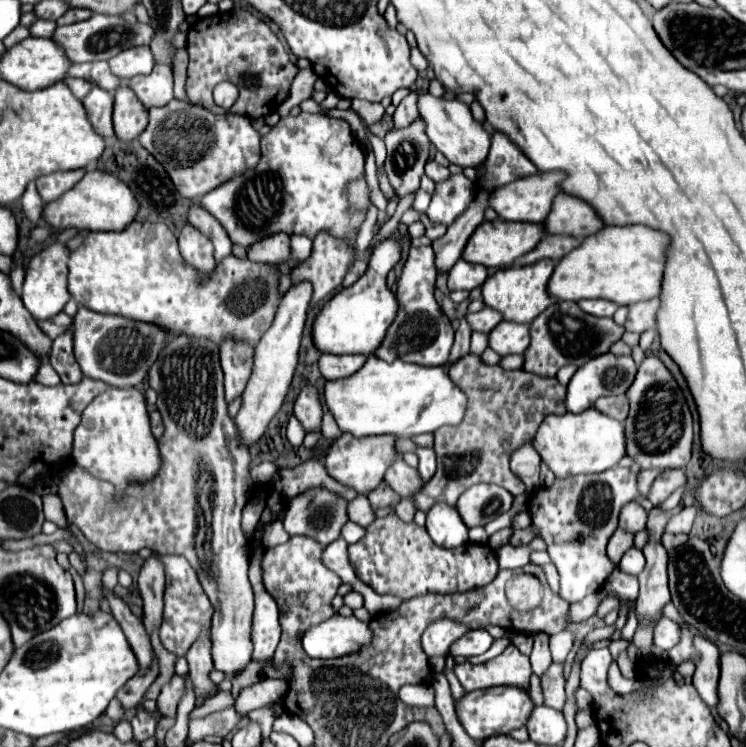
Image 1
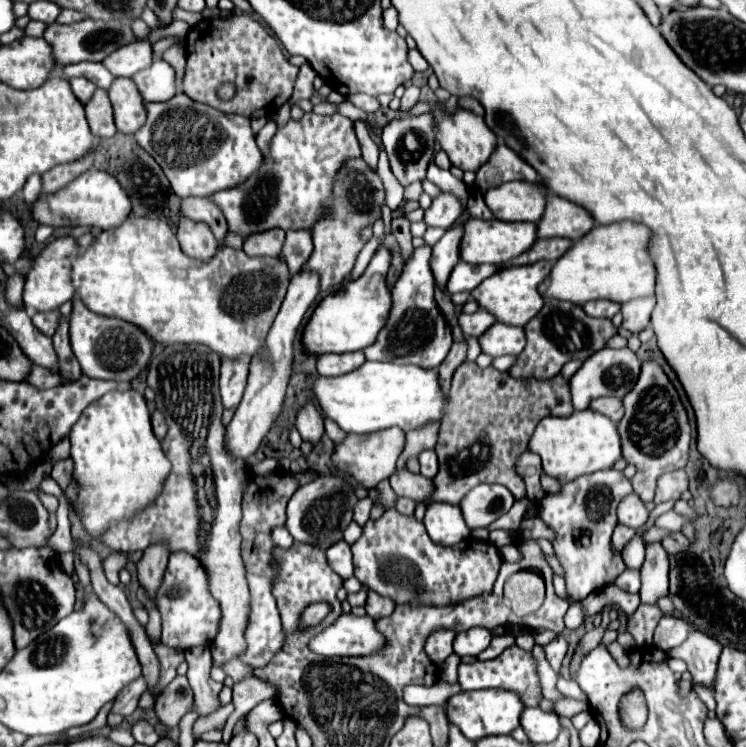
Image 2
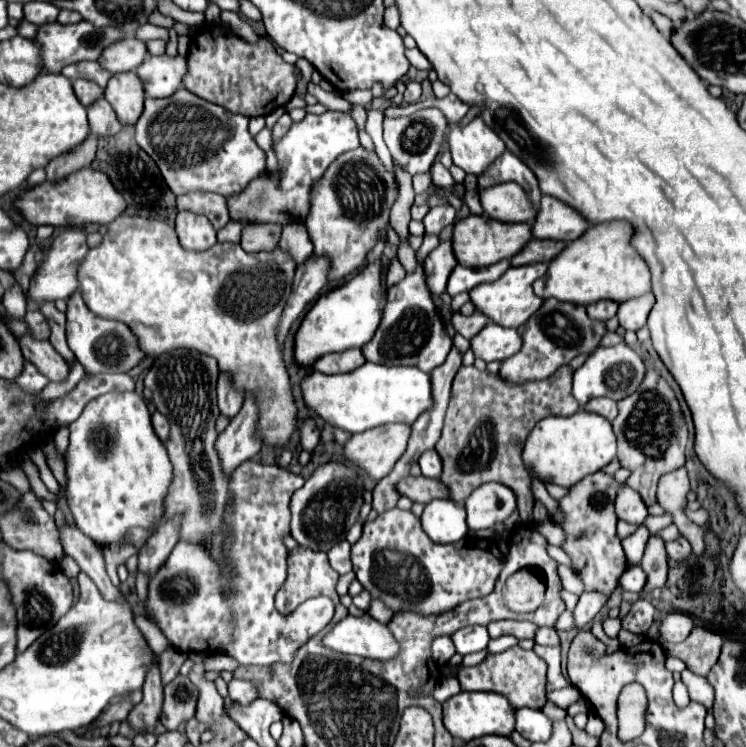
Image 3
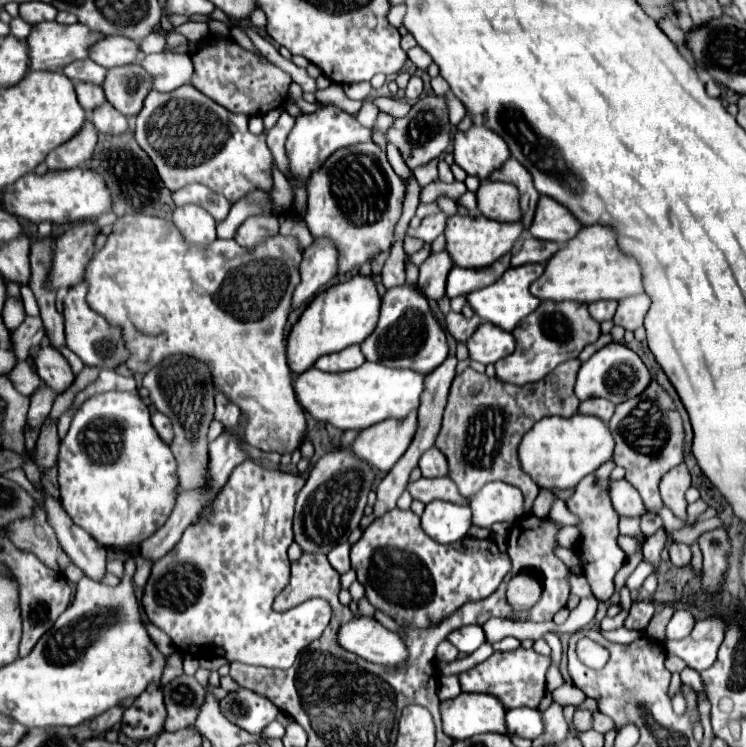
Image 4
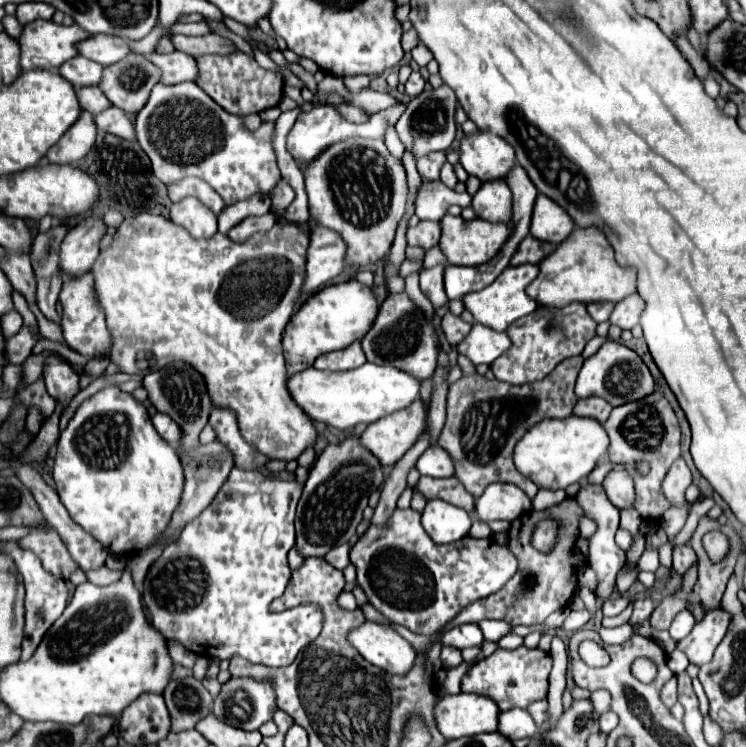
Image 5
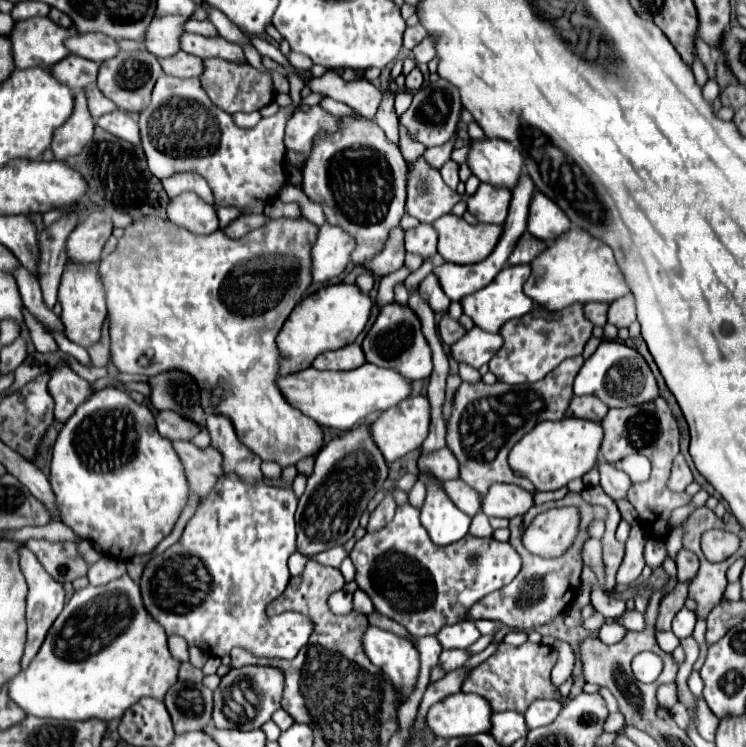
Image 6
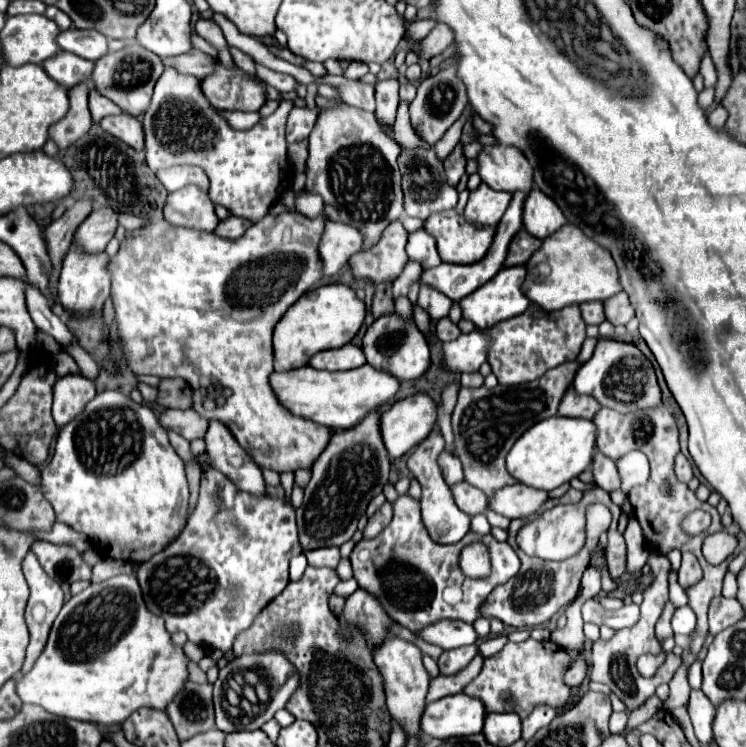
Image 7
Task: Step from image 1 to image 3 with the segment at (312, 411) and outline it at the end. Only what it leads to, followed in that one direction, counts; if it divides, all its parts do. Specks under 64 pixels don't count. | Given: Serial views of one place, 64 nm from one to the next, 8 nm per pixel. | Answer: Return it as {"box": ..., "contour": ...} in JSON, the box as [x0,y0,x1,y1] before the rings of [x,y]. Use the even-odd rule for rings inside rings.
{"box":[300,418,320,452],"contour":[[[314,418],[304,420],[302,426],[300,426],[300,444],[302,444],[302,448],[312,452],[314,446],[318,444],[318,440],[320,440],[320,430],[318,430]]]}

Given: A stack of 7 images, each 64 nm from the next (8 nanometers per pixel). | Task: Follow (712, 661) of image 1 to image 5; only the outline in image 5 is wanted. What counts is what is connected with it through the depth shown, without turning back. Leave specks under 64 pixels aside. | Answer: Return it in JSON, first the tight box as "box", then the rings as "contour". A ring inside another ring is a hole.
{"box":[676,610,730,666],"contour":[[[710,610],[706,616],[694,626],[694,630],[688,634],[688,638],[680,640],[676,644],[678,650],[682,650],[690,664],[704,666],[708,660],[712,660],[716,646],[722,642],[726,628],[730,624],[730,614],[726,610]]]}

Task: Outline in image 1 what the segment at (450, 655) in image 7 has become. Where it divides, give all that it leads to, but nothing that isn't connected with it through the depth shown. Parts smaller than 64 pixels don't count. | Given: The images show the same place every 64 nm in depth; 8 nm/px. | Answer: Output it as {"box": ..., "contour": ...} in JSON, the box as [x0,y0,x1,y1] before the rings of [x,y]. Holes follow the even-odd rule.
{"box":[422,620,468,656],"contour":[[[434,620],[422,634],[422,648],[428,656],[448,656],[450,644],[468,634],[468,630],[458,620]]]}

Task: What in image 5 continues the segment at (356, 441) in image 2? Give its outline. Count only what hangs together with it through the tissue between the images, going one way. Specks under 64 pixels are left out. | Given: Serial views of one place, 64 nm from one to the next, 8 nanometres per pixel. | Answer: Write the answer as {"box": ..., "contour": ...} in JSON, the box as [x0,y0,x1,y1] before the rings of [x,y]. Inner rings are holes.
{"box":[360,400,424,466],"contour":[[[416,400],[412,406],[368,424],[360,436],[360,446],[372,452],[382,466],[392,466],[424,432],[424,416],[424,406]]]}

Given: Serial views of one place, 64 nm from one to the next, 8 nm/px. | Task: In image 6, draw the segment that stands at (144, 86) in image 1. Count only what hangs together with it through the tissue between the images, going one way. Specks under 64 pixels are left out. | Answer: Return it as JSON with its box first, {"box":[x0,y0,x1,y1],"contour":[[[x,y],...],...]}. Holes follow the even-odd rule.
{"box":[158,52,202,78],"contour":[[[178,52],[176,56],[168,56],[168,58],[158,58],[162,70],[168,76],[176,76],[176,78],[188,78],[188,76],[200,76],[202,74],[202,58],[186,54],[186,52]]]}

